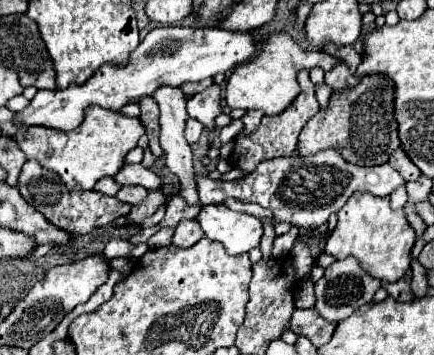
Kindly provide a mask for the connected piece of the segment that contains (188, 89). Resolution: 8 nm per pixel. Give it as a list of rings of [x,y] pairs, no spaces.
[[[204,79],[204,81],[198,81],[198,83],[184,83],[180,89],[182,89],[186,95],[194,95],[194,93],[204,91],[204,89],[210,87],[212,83],[214,83],[214,79]]]

